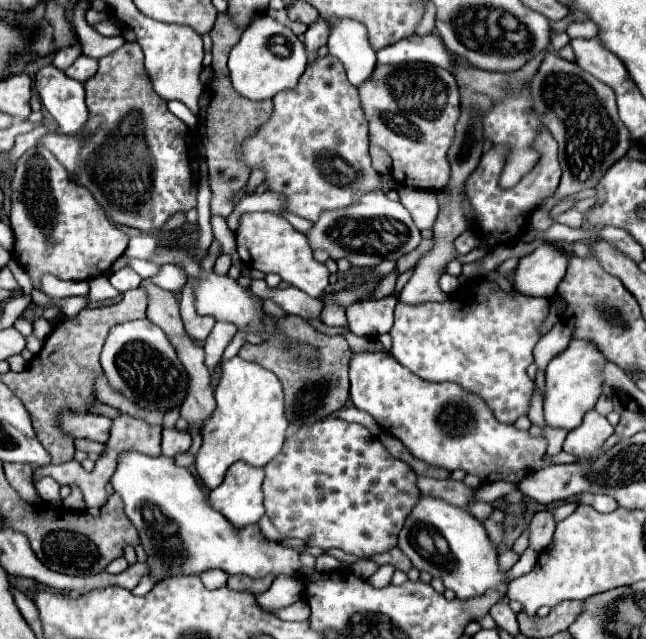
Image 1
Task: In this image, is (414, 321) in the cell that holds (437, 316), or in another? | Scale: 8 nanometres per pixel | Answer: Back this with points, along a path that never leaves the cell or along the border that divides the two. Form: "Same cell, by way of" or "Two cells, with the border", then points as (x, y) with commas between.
Same cell, by way of (427, 325)

